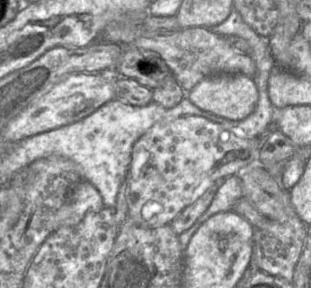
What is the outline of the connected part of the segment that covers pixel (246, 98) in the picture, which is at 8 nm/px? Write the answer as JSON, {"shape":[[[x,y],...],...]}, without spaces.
{"shape":[[[244,74],[207,77],[186,96],[199,109],[230,120],[249,116],[259,98],[253,79]]]}

